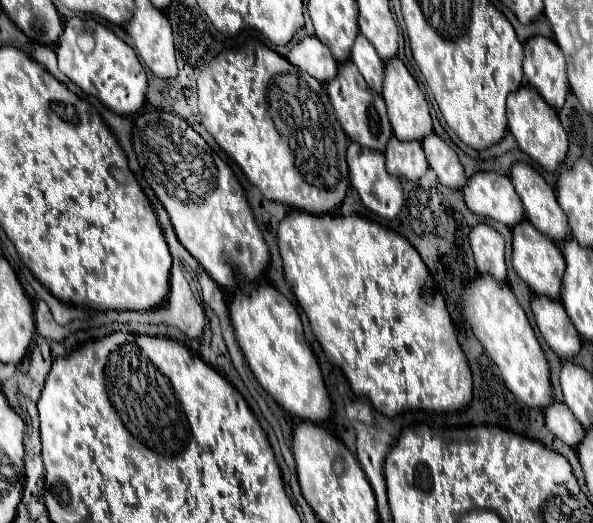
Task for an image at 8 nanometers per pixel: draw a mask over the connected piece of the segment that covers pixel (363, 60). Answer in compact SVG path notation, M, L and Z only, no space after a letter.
M358 35L352 47L352 61L366 79L368 87L376 93L382 93L382 81L384 81L384 61L376 55L376 49L364 39L364 35Z

